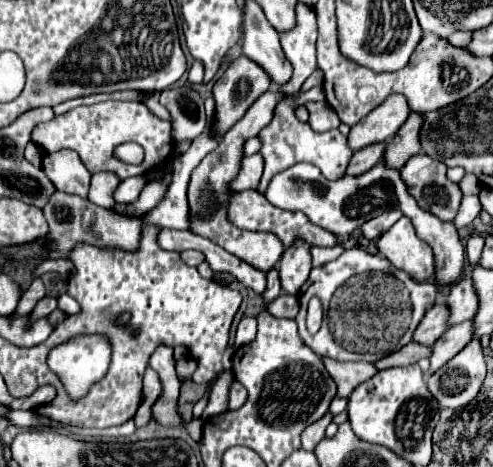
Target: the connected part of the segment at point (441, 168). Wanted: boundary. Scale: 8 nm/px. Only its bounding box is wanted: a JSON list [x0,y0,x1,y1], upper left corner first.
[400,154,462,222]

